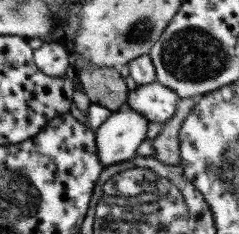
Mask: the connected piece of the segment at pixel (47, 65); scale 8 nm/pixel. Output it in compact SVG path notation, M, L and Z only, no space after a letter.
M48 39L38 49L34 50L35 66L45 75L51 77L65 76L69 64L69 53L58 40Z

